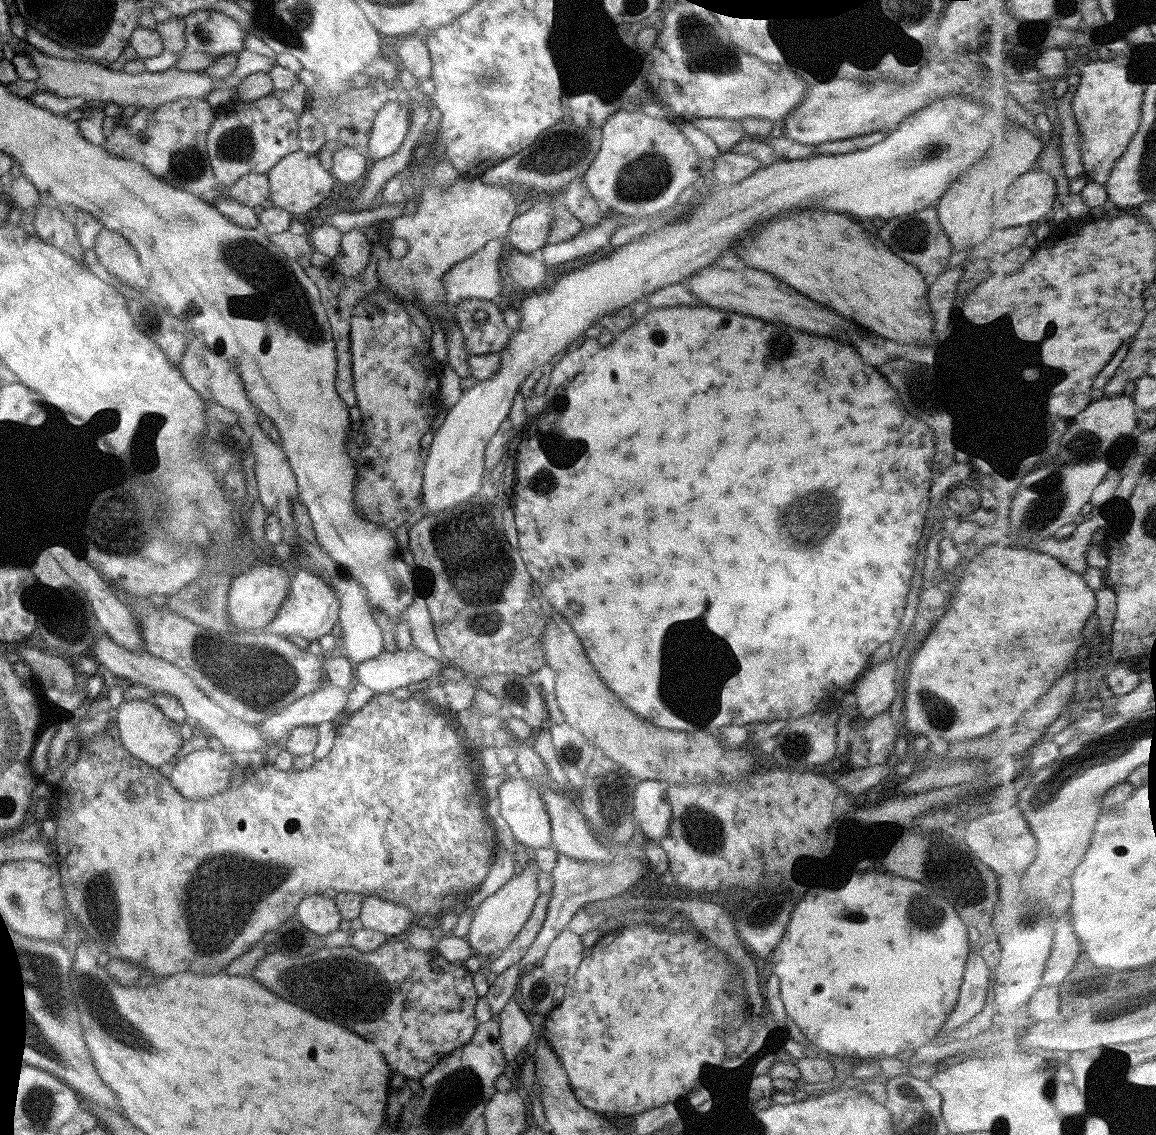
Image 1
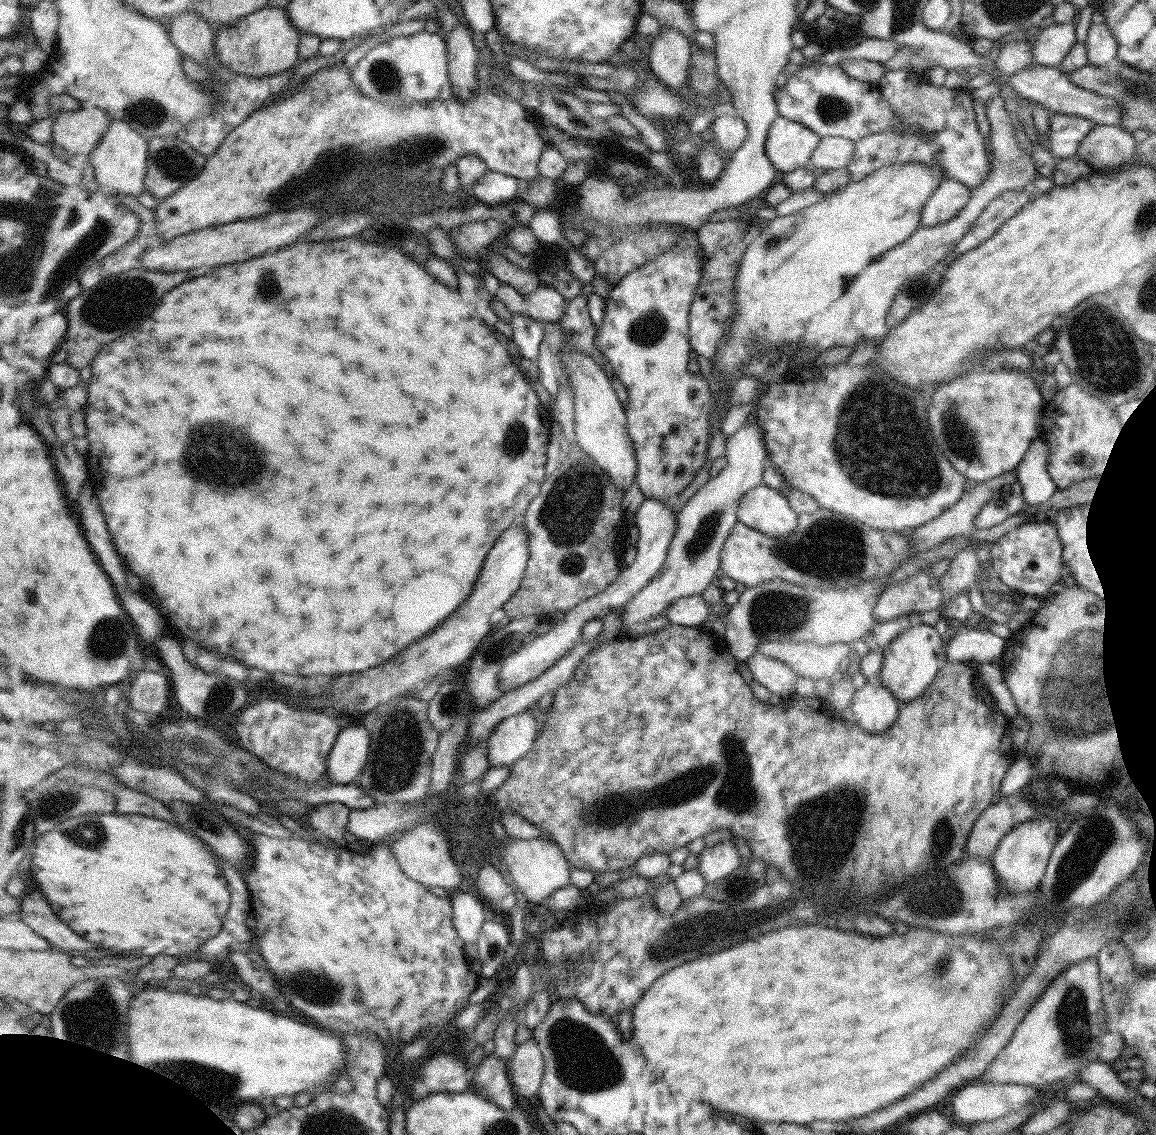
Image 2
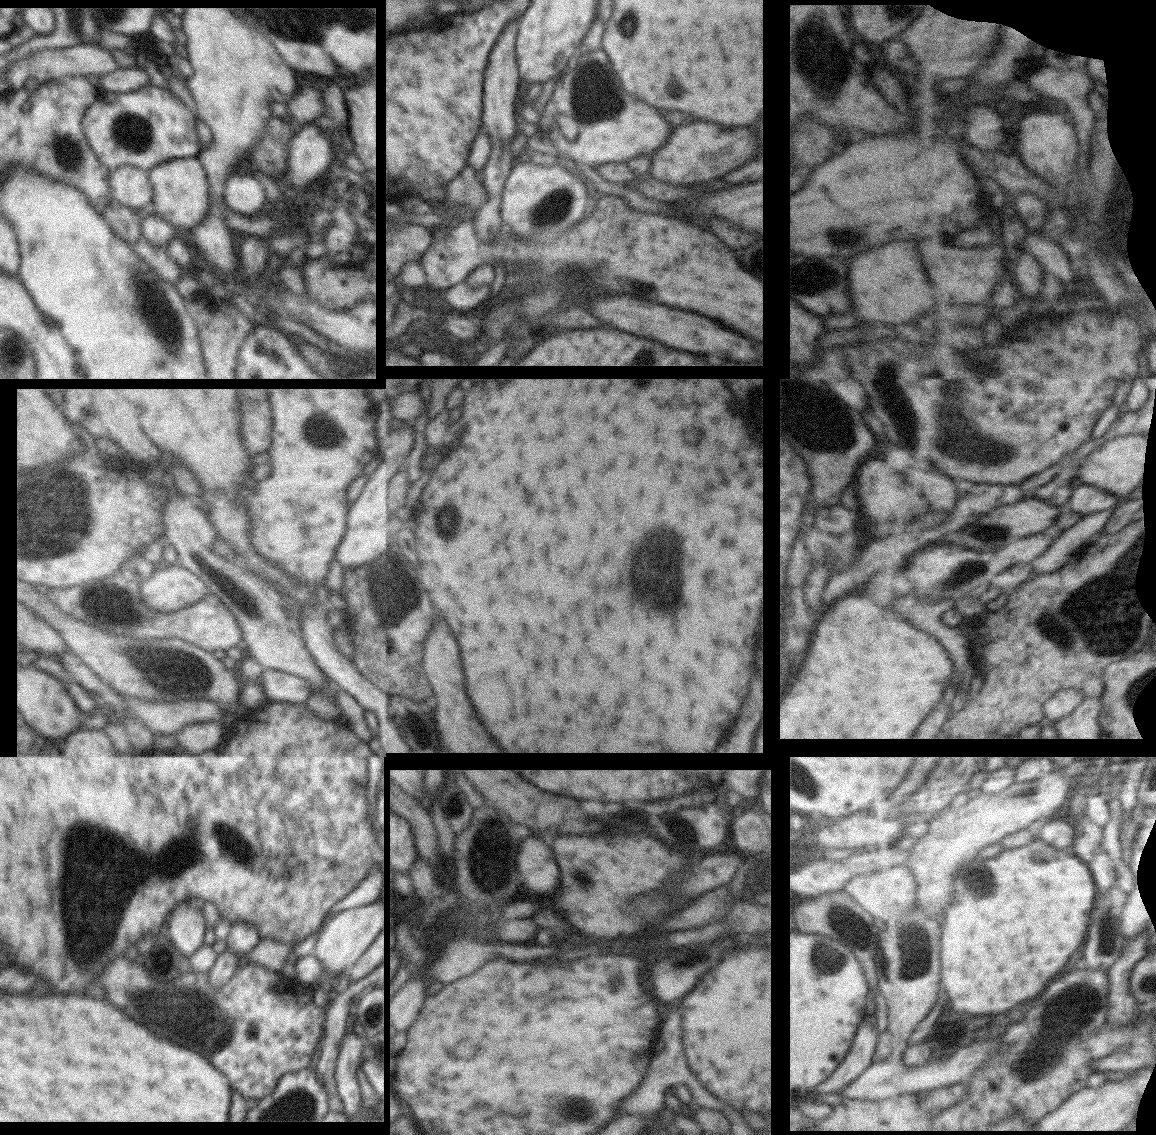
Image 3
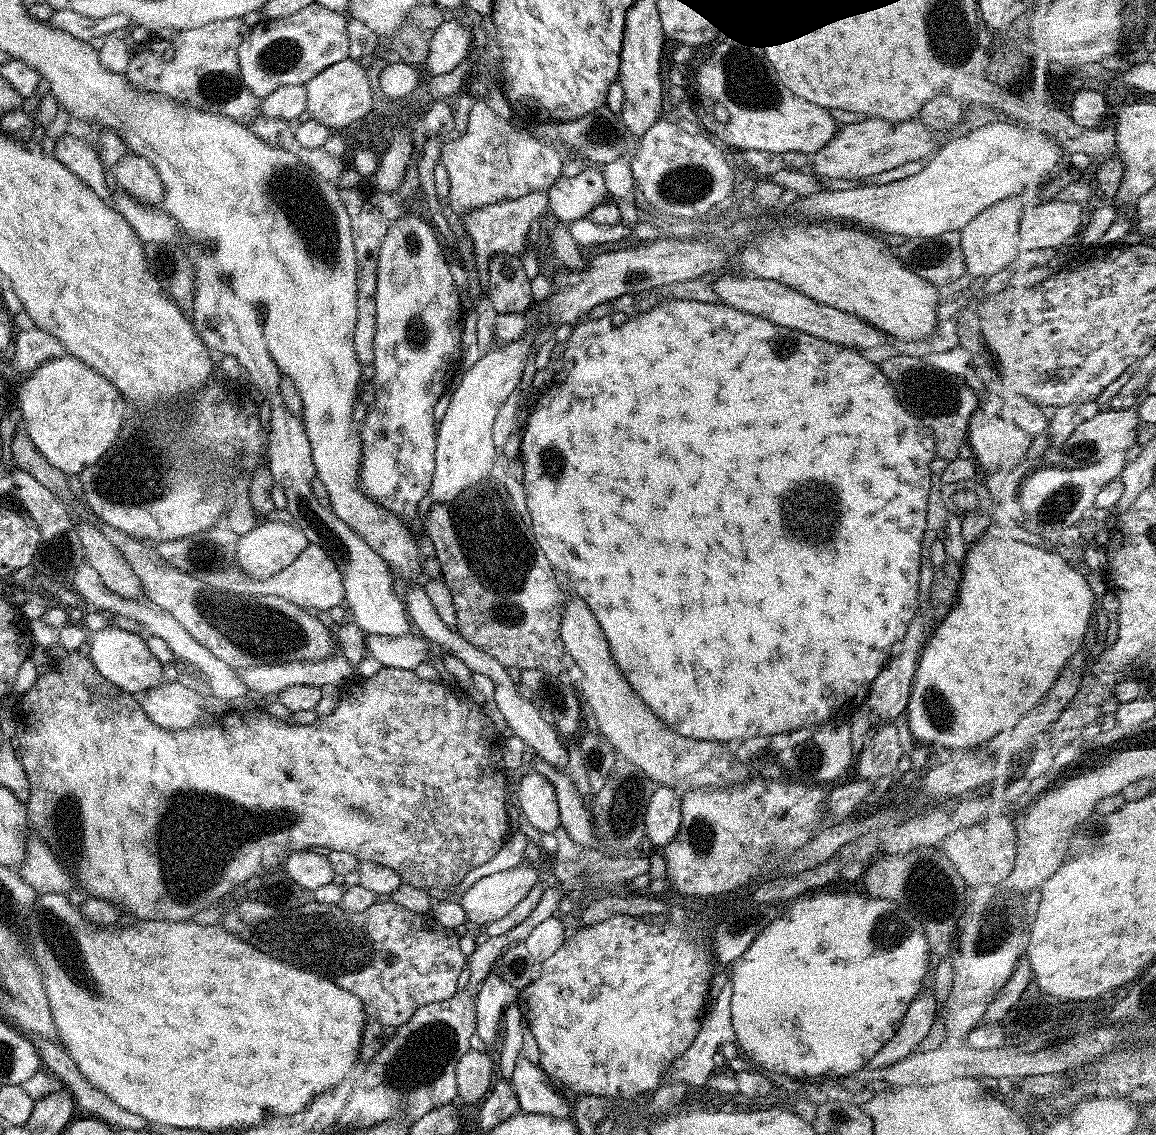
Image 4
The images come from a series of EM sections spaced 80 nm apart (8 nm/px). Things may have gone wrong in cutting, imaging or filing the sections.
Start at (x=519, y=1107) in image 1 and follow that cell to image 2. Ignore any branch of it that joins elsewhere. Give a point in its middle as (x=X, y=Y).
(x=526, y=1066)

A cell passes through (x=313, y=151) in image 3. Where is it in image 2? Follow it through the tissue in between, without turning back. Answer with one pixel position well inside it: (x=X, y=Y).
(x=669, y=54)

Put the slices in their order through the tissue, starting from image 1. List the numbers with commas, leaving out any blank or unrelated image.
1, 4, 3, 2

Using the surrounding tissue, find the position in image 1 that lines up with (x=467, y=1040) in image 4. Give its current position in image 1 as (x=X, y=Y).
(x=489, y=1083)

